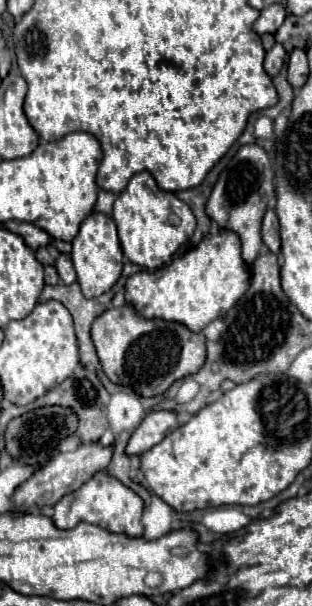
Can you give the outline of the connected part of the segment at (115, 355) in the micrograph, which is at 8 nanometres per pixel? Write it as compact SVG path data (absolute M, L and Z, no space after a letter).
M128 304L100 314L92 326L92 342L110 382L130 386L140 396L160 396L176 380L196 374L206 360L206 338L178 322L146 320Z

